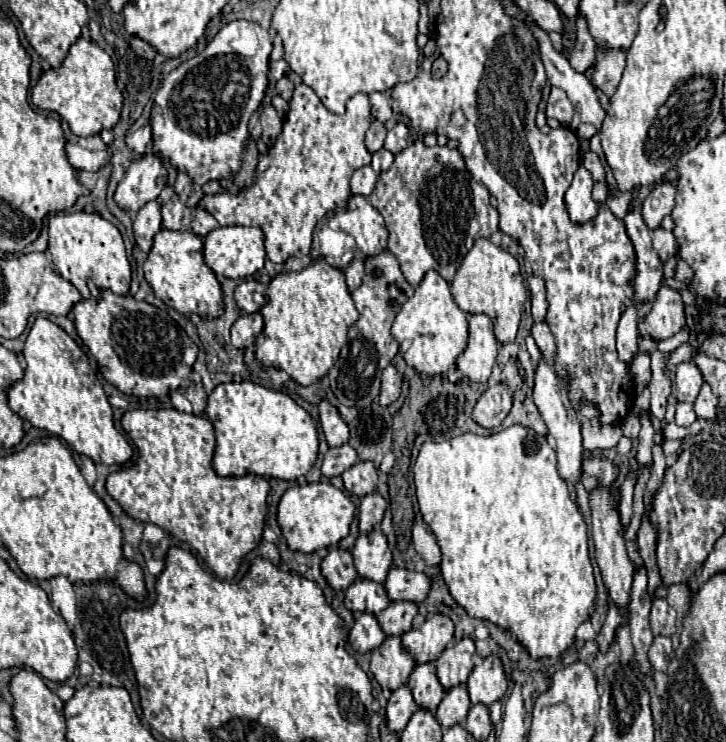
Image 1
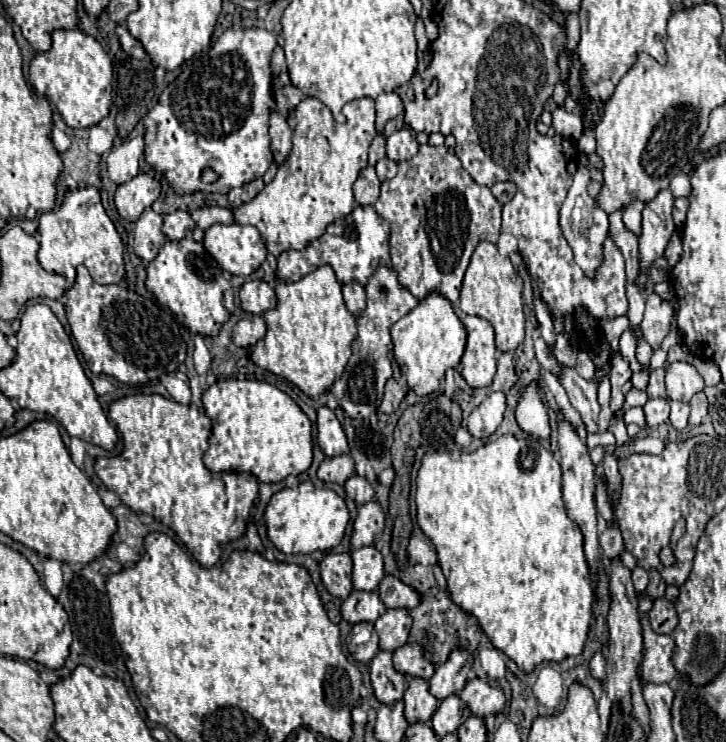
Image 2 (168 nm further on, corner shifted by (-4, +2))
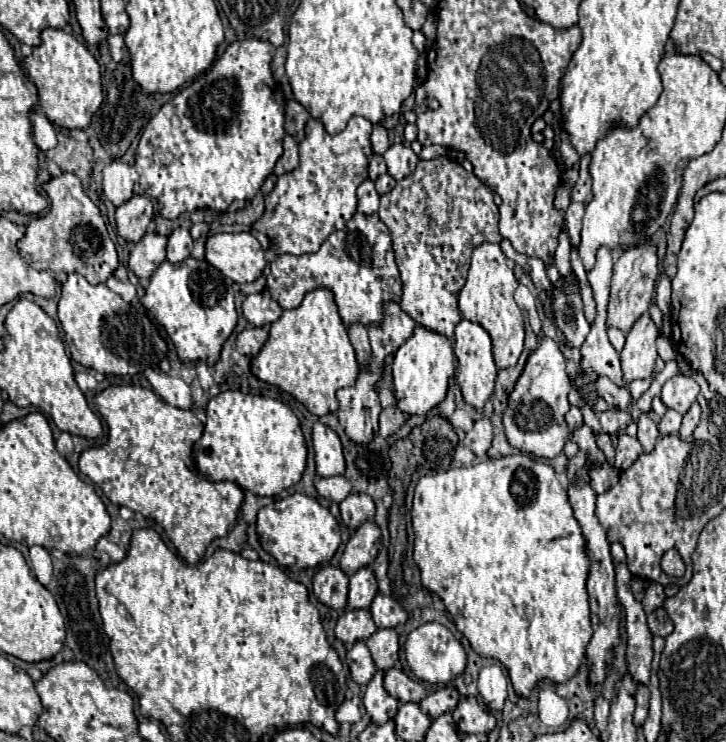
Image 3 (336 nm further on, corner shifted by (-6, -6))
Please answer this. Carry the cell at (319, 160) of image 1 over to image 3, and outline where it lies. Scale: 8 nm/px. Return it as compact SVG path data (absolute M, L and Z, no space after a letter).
M311 117L311 121L307 121L305 139L299 143L301 165L295 171L285 173L277 179L275 189L269 195L265 195L265 213L261 215L261 219L253 223L255 231L269 237L271 241L269 251L275 257L283 253L291 253L291 255L317 253L321 243L329 237L329 233L343 229L345 223L355 215L357 211L355 191L367 179L367 165L369 165L369 159L373 157L373 147L369 139L371 129L373 129L373 123L367 121L365 117L351 117L347 129L337 135L329 135L319 119Z

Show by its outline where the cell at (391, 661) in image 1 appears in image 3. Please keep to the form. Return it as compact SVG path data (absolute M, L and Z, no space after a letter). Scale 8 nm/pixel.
M383 669L375 673L375 677L371 679L363 695L365 711L369 713L373 723L385 723L387 719L393 719L397 713L397 705L399 705L399 701L395 701L395 697L391 697L383 689L383 673L385 673Z

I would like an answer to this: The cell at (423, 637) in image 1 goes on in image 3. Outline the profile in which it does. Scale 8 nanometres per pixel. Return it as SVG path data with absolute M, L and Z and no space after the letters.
M395 667L385 673L385 689L389 695L393 695L401 703L405 703L405 701L419 703L427 697L427 689L423 687L423 683L417 683L405 671L395 669Z

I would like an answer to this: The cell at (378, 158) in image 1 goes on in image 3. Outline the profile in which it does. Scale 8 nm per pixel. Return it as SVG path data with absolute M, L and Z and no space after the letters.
M385 173L385 175L381 175L381 177L375 181L375 187L377 187L377 193L379 193L379 195L389 193L389 191L395 187L395 179L393 179L389 173Z

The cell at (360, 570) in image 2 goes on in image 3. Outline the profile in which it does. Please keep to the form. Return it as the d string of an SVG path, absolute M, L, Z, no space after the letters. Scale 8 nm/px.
M363 567L349 577L347 609L369 609L375 595L377 595L377 579L369 567Z

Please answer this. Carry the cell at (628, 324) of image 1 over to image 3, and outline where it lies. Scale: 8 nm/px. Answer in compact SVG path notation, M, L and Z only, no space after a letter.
M625 429L617 431L617 457L615 457L615 467L619 471L629 469L637 457L643 453L643 447L639 445L639 441L635 437L629 437L625 433Z

